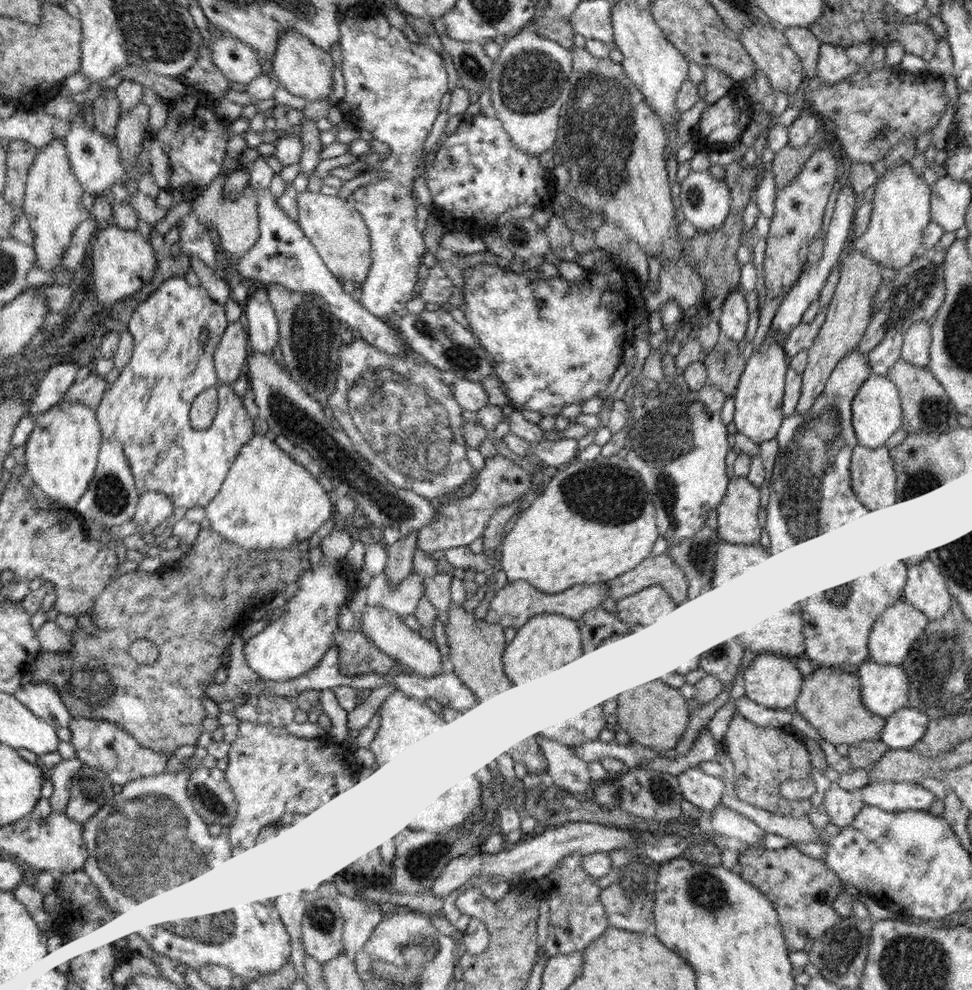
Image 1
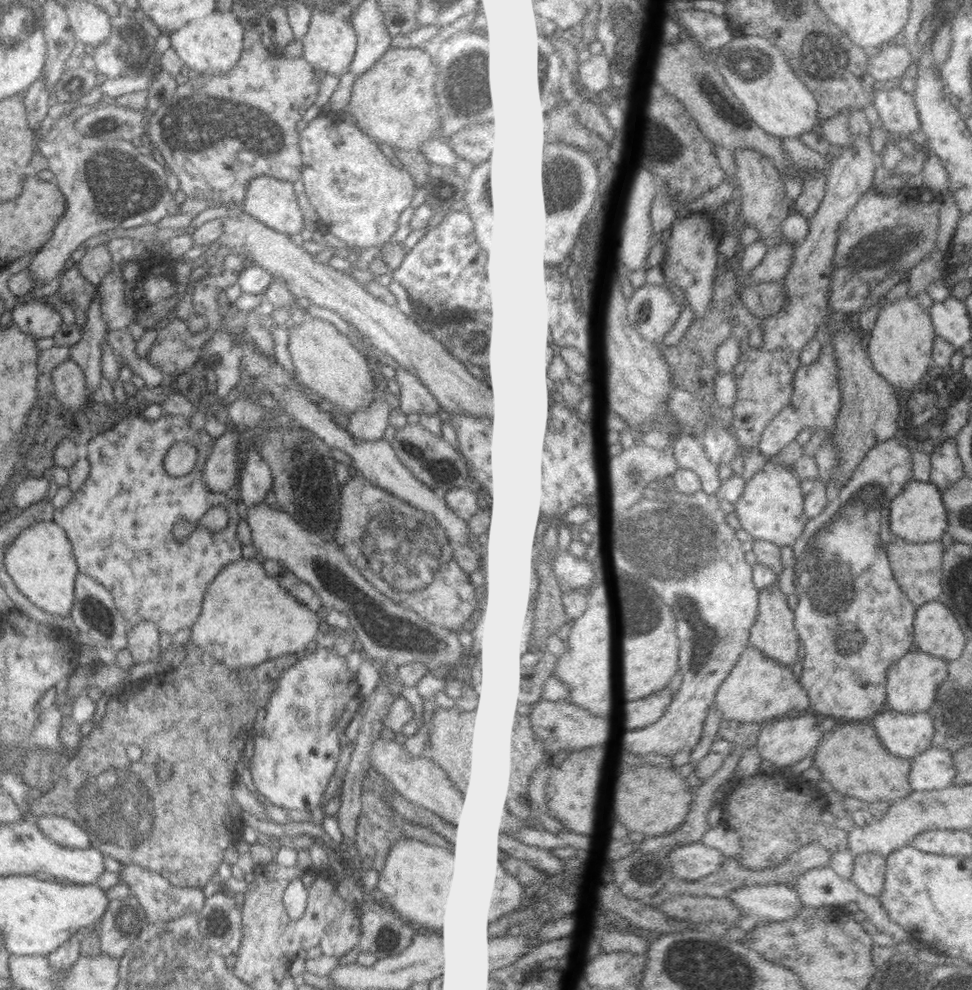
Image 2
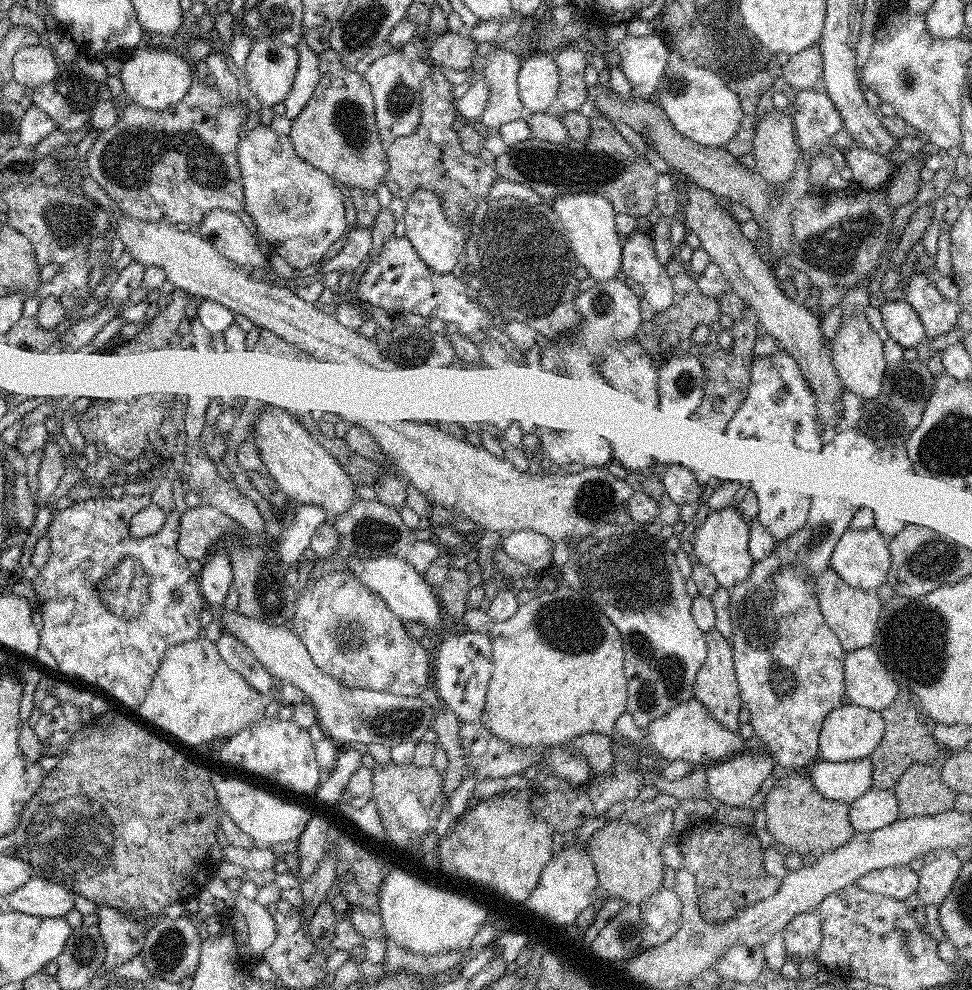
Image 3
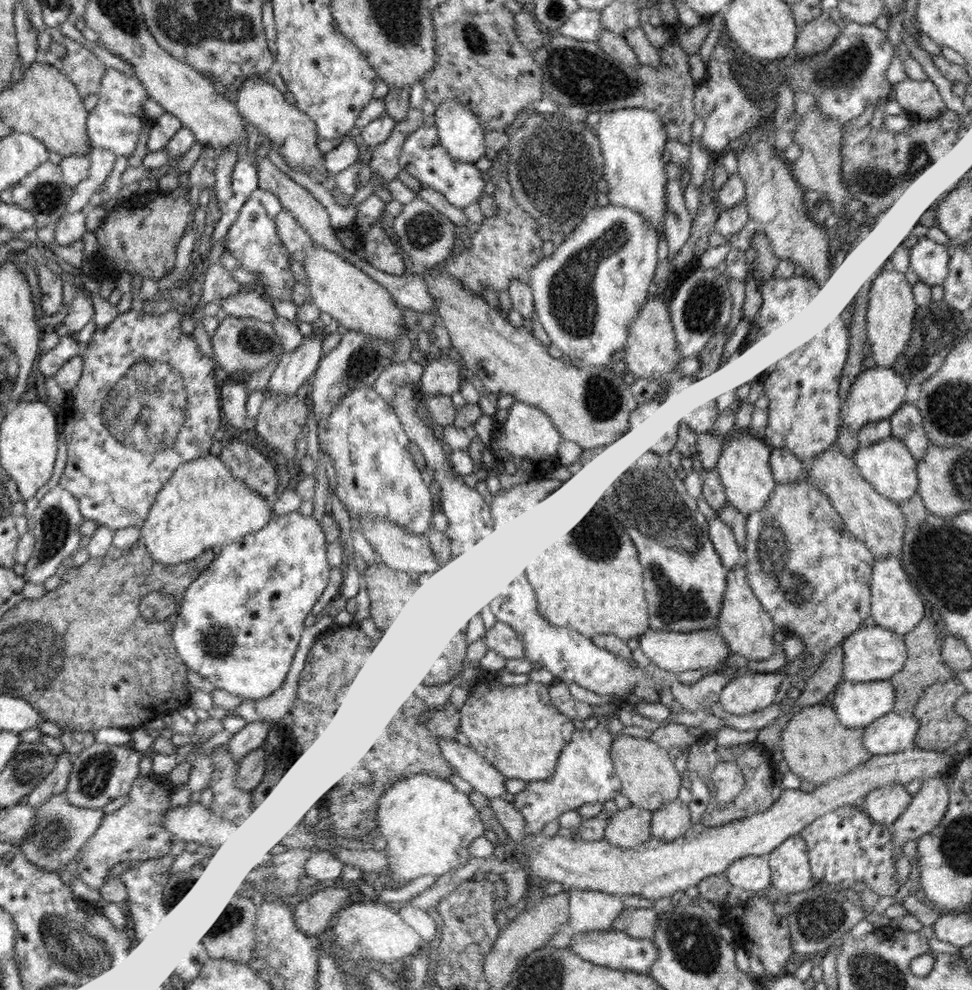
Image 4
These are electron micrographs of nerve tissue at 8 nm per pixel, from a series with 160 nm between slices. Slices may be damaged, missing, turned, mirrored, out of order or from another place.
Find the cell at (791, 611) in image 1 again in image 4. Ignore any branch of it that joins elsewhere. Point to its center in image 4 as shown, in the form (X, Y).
(705, 649)

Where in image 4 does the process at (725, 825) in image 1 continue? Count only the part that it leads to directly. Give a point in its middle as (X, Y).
(753, 873)

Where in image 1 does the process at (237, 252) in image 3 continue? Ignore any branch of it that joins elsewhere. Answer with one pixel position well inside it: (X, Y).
(304, 69)

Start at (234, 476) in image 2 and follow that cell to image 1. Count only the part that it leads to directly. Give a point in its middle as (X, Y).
(230, 356)

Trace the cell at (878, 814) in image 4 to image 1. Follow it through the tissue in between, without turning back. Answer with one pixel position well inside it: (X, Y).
(906, 796)

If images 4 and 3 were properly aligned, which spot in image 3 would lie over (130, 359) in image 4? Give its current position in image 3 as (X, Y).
(108, 544)

